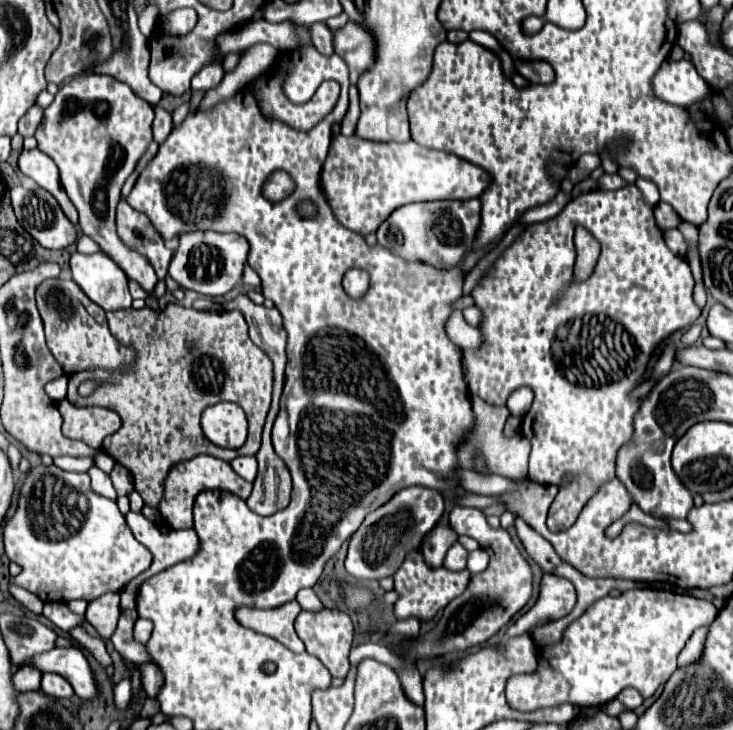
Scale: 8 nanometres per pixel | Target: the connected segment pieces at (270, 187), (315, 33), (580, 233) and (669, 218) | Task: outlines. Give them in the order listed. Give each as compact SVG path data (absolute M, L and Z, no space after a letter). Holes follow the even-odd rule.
M275 171L263 185L263 195L269 201L279 201L281 197L287 197L293 191L293 181L289 179L289 175L285 171ZM279 175L283 175L283 179L277 179ZM281 181L281 183L279 183Z
M313 23L309 27L309 41L319 53L323 55L333 53L333 31L325 23Z
M581 225L575 227L575 249L577 249L577 263L573 281L585 281L595 269L601 247L599 242Z
M657 203L657 205L655 205L655 221L657 221L657 225L659 225L663 231L675 229L675 227L681 223L681 219L679 219L679 215L673 211L673 207L671 207L671 205L665 205L665 203Z

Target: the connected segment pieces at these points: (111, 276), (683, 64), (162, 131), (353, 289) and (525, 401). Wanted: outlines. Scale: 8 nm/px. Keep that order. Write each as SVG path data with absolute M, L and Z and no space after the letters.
M105 253L71 255L73 281L83 293L105 311L129 309L131 295L127 289L127 275Z
M667 59L655 77L655 93L667 103L689 107L707 99L711 87L707 87L707 81L699 77L691 61Z
M155 107L155 121L153 121L153 139L161 145L167 135L171 133L173 125L171 125L171 113L167 113L161 107Z
M349 269L343 277L343 287L347 295L361 297L367 291L367 273L361 269Z
M521 387L517 391L511 393L509 401L507 401L507 409L513 417L523 417L527 413L527 409L531 407L531 401L533 401L533 393L529 387Z

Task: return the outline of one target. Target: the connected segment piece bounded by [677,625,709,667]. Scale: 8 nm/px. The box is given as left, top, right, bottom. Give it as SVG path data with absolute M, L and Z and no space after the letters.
M709 625L695 629L695 633L689 637L687 645L683 647L683 651L677 657L677 667L689 667L689 665L695 665L701 661L703 649L705 649L705 639L707 639L707 629L709 629Z

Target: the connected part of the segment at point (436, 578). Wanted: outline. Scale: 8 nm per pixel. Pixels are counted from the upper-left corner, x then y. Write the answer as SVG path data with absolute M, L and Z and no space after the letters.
M415 547L413 551L409 551L409 555L405 557L403 565L397 569L393 579L395 579L395 593L399 595L395 609L393 609L395 617L397 619L415 617L419 621L431 621L441 609L447 607L447 603L451 599L455 599L457 595L461 595L465 591L465 587L471 579L471 573L467 569L449 571L447 567L429 567L423 559L421 547Z

